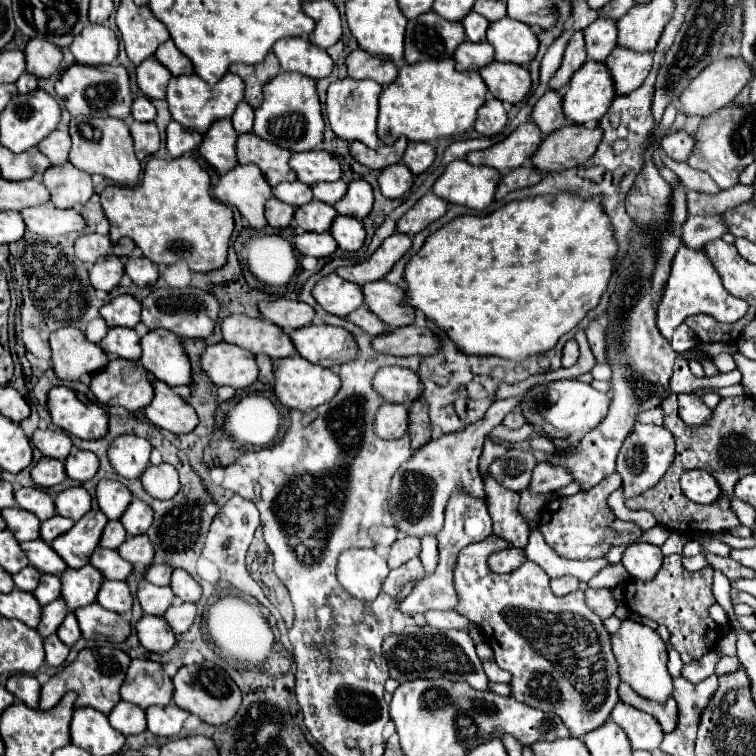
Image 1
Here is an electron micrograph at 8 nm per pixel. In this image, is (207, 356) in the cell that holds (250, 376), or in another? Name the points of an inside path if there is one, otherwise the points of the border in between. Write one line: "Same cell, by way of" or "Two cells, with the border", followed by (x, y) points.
Same cell, by way of (250, 373)

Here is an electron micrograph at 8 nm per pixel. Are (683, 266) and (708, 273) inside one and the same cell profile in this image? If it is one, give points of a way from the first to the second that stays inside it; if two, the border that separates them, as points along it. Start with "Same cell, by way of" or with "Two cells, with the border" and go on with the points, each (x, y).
Same cell, by way of (679, 270)

